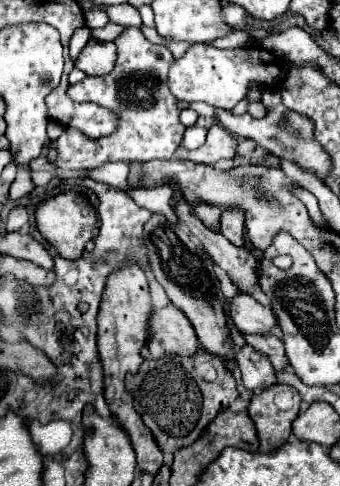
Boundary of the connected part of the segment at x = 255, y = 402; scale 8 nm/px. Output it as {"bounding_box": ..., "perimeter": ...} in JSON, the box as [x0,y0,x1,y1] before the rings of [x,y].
{"bounding_box":[247,384,301,452],"perimeter":[[[273,384],[271,388],[265,388],[263,392],[255,394],[249,402],[249,408],[247,408],[247,414],[251,416],[251,420],[255,422],[255,428],[257,428],[261,452],[271,452],[277,446],[281,446],[283,442],[287,442],[287,438],[291,436],[291,422],[299,414],[301,398],[297,396],[297,392],[293,392],[295,404],[291,410],[283,412],[275,406],[273,398],[281,390],[293,390],[293,388],[283,386],[283,384]]]}

